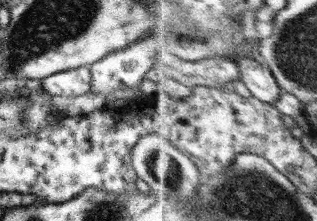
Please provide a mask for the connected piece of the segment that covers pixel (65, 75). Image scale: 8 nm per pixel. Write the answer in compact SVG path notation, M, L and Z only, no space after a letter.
M87 66L59 71L41 80L50 96L76 97L91 91L91 71Z

